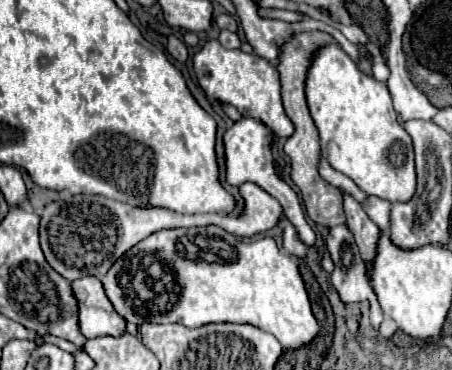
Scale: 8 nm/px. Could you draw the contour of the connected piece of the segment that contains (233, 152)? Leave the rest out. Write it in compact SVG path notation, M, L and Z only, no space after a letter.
M242 118L240 122L236 122L232 128L226 130L224 134L224 154L226 154L226 182L232 184L232 186L240 186L244 182L254 182L258 184L260 188L264 188L270 196L274 196L282 208L284 208L284 214L286 218L296 226L300 238L308 244L308 246L314 246L314 230L308 226L308 222L304 220L304 212L302 212L302 206L298 202L298 196L296 192L276 174L276 168L274 168L274 158L272 158L272 152L270 152L270 144L272 144L272 132L260 122L260 120L254 120L254 118Z

